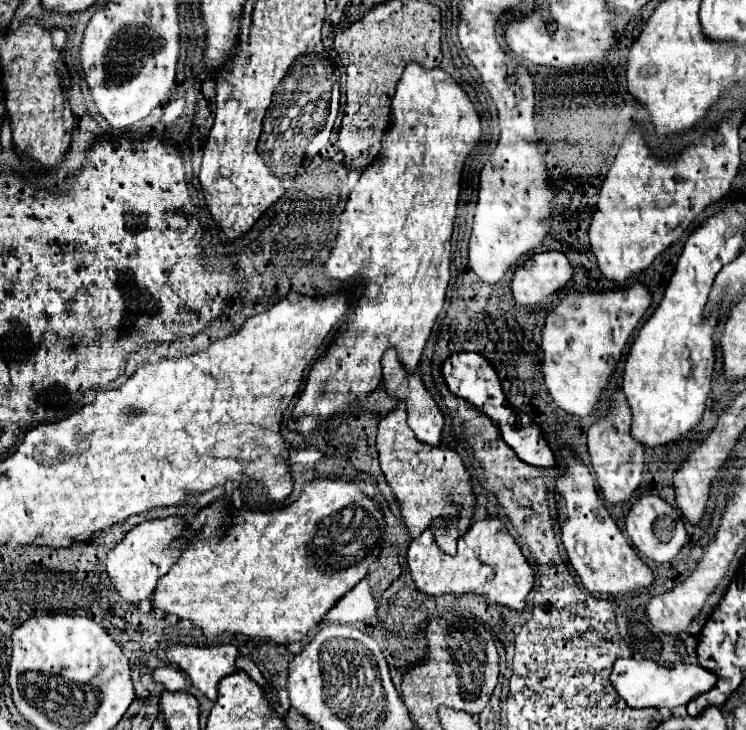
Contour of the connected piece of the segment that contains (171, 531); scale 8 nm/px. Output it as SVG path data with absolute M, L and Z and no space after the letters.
M170 517L162 521L146 521L136 525L126 533L126 537L108 553L106 559L106 573L114 587L118 589L122 601L138 605L140 601L148 599L156 589L156 583L168 569L174 565L176 557L184 551L186 543L180 541L180 533L188 527L188 521L180 517Z

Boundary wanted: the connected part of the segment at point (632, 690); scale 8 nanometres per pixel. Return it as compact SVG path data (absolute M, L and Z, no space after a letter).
M616 659L612 667L612 685L616 693L634 709L644 709L644 707L678 707L686 705L692 697L698 693L706 693L716 685L716 675L712 675L708 669L700 665L690 665L690 663L666 663L660 665L650 659Z

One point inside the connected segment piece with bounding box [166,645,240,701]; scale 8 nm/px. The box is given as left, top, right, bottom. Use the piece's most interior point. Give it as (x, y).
(206, 667)

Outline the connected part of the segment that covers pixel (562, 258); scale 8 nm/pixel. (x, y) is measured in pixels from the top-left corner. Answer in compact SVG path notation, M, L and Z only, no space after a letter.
M534 253L516 267L510 289L518 305L536 305L560 291L572 279L572 267L564 253Z

